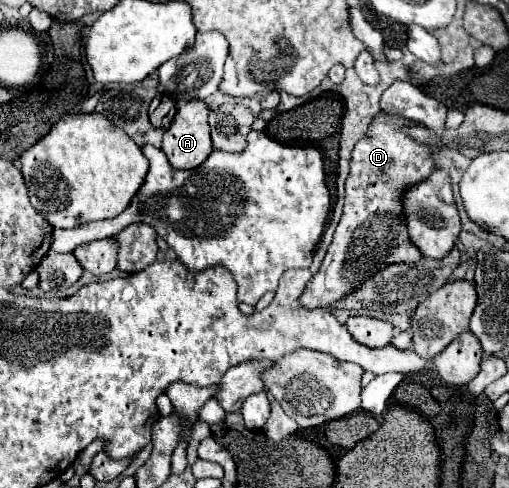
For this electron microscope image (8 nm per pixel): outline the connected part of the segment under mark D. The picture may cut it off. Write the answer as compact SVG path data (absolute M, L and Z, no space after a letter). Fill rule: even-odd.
M379 112L371 122L369 134L355 146L351 172L345 180L343 216L319 272L311 278L301 296L305 308L329 308L365 278L373 276L381 266L393 262L417 262L421 258L421 252L409 242L405 230L401 196L403 188L425 180L437 166L431 160L431 150L427 146L413 142L401 132L401 128L409 124L413 122L407 118Z

